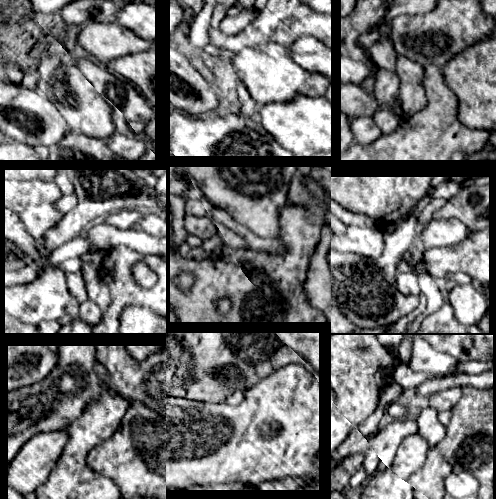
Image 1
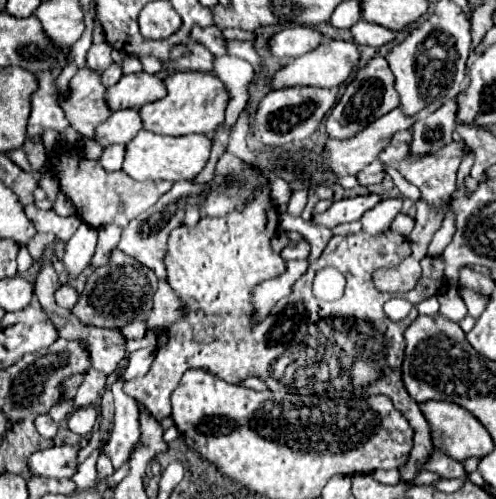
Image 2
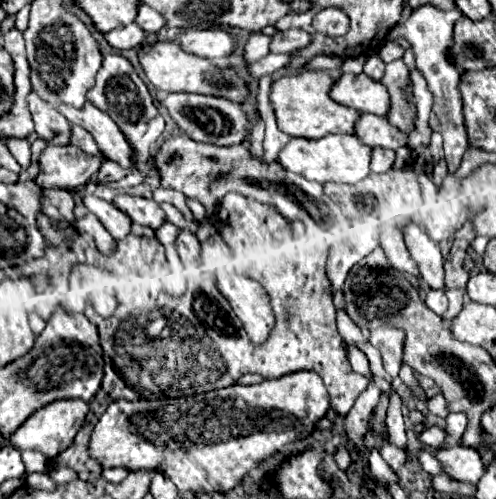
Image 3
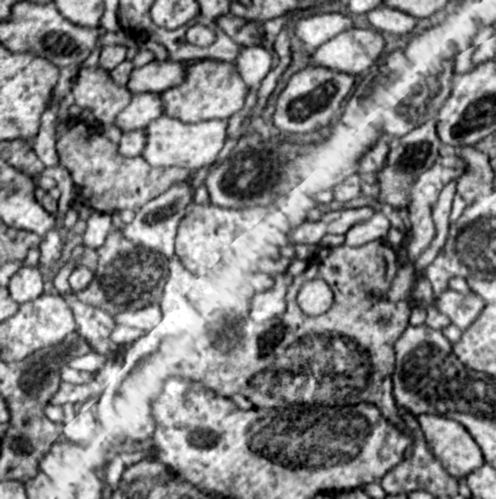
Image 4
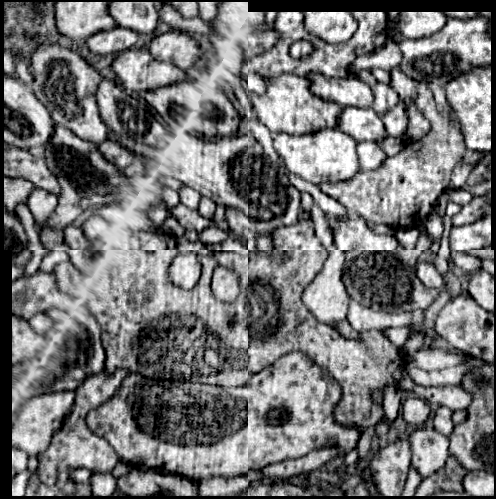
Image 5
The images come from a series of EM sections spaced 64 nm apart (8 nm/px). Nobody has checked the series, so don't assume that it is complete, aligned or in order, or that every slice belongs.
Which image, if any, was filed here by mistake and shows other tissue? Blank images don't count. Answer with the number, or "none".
none

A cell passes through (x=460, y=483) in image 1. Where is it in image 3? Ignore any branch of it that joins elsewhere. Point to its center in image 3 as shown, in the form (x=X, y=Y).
(x=495, y=483)

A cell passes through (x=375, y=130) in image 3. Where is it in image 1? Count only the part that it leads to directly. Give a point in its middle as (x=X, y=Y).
(x=350, y=99)

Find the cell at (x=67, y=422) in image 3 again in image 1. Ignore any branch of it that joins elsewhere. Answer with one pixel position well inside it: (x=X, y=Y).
(x=32, y=464)

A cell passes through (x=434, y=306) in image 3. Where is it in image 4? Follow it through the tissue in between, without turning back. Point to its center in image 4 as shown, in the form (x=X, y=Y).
(x=80, y=278)

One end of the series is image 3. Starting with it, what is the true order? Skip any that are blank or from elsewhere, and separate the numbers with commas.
3, 2, 4, 5, 1

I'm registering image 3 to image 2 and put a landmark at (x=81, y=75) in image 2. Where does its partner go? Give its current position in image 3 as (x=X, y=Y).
(x=408, y=76)

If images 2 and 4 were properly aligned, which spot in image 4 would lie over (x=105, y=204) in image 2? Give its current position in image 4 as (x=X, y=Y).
(x=119, y=191)

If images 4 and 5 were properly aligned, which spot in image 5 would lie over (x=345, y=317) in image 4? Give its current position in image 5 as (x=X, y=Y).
(x=152, y=292)

